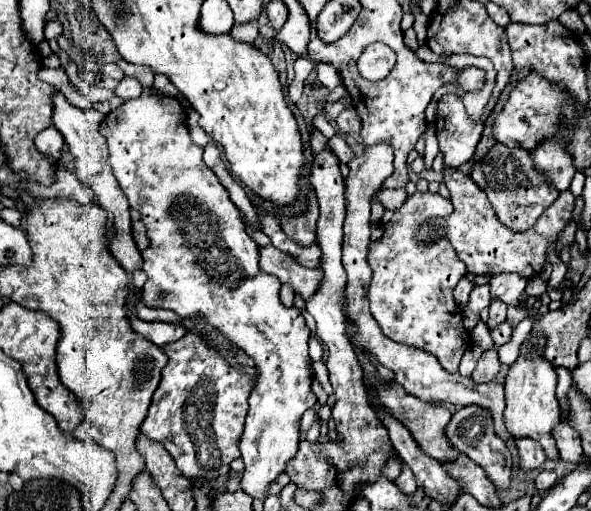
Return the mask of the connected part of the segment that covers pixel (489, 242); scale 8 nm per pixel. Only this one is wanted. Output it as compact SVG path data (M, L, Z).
M444 167L444 183L452 193L452 215L438 219L436 227L442 237L450 241L450 245L456 249L458 257L468 265L468 271L474 275L496 275L496 273L518 273L526 279L538 277L544 263L546 263L546 247L558 245L556 237L566 227L566 223L572 217L574 211L574 197L572 193L560 193L558 199L538 217L536 225L528 231L516 233L502 225L492 213L490 201L484 197L484 191L468 177L462 175L462 171L454 167Z

